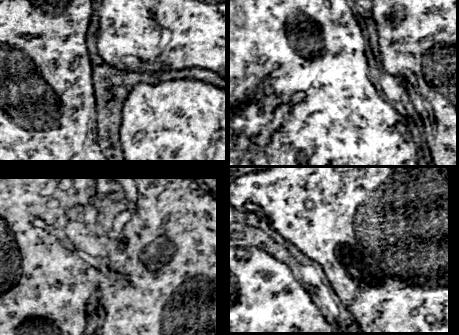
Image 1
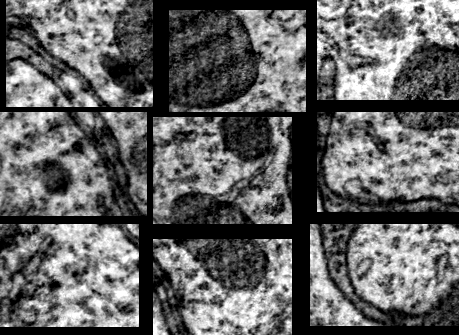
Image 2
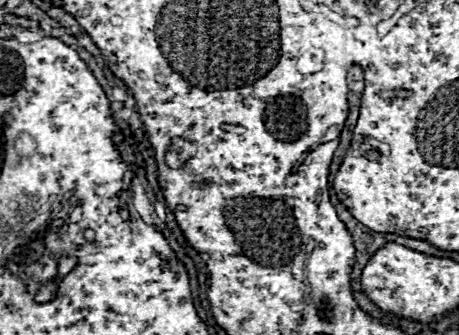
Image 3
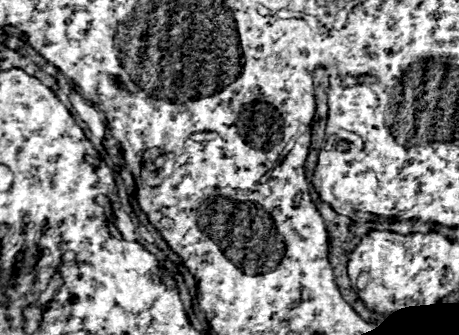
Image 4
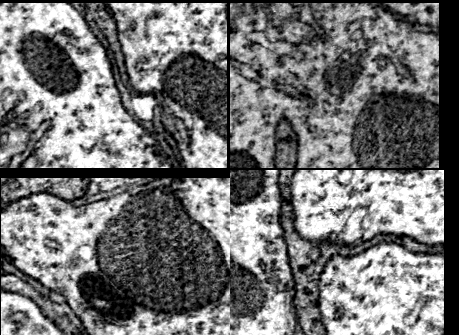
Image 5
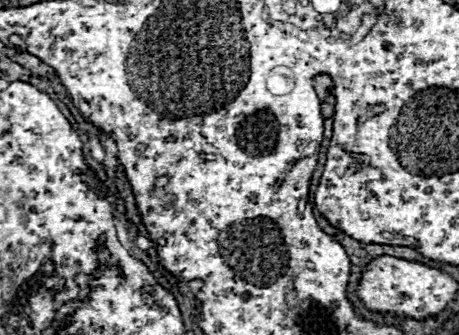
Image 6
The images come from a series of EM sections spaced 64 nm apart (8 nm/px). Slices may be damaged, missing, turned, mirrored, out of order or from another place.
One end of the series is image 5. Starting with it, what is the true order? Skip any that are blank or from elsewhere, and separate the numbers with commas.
5, 1, 2, 4, 3, 6

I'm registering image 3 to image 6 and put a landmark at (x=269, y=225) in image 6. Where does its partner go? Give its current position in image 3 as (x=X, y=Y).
(x=286, y=203)

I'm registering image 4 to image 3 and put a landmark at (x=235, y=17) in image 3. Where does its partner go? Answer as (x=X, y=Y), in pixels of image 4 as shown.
(x=193, y=25)

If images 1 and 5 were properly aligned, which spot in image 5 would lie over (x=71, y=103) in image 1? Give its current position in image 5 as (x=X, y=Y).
(x=269, y=283)

